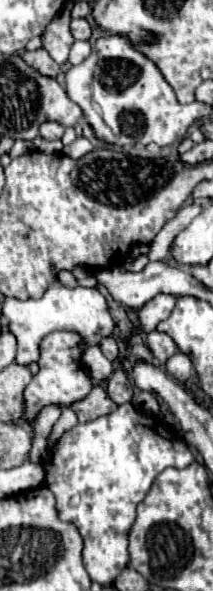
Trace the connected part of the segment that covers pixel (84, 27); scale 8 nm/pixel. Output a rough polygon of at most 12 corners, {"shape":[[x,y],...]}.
{"shape":[[72,19],[74,39],[88,41],[92,27],[86,19]]}

